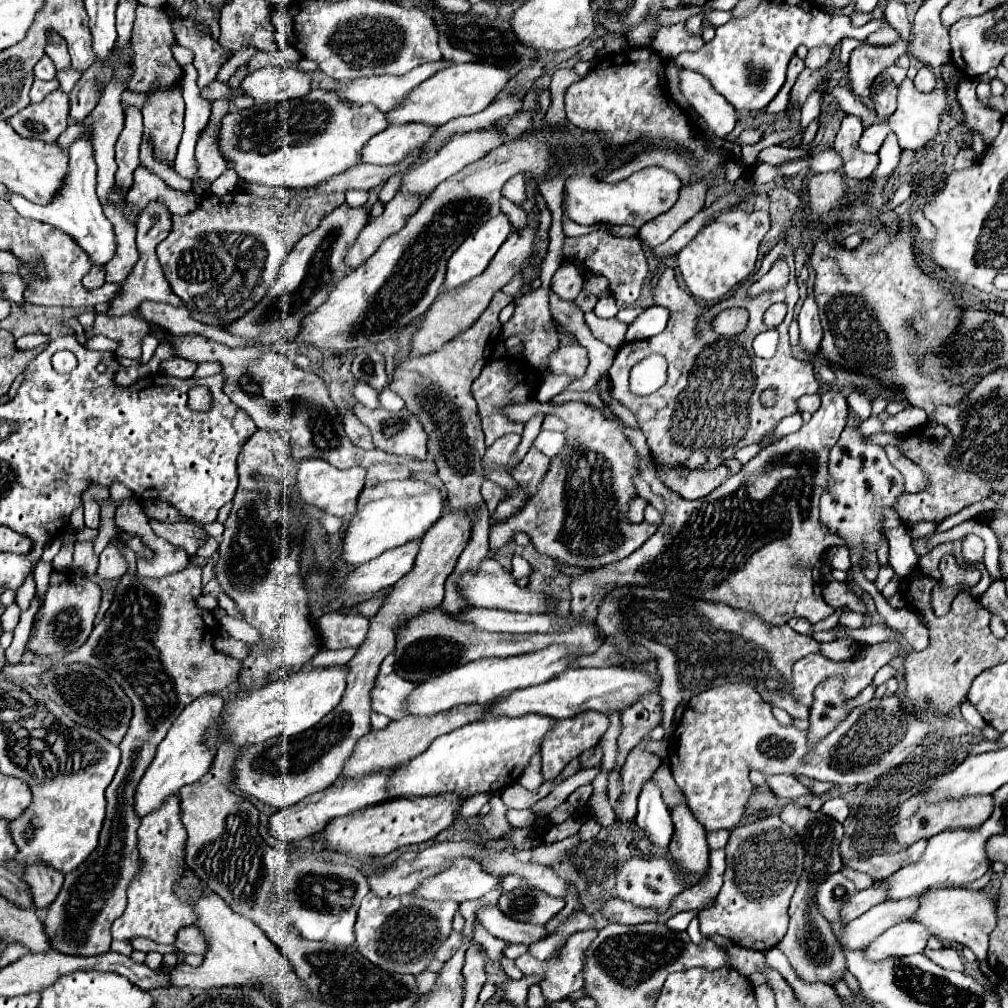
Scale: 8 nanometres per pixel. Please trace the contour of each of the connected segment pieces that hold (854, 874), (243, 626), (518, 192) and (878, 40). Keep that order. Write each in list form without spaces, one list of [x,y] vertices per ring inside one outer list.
[[[843,867],[841,870],[846,877],[851,877],[851,881],[859,885],[859,891],[870,887],[873,884],[873,879],[865,873],[851,870],[849,868]]]
[[[228,615],[221,619],[223,629],[233,638],[240,640],[248,645],[259,644],[262,637],[250,624],[243,623],[244,620],[234,619]]]
[[[514,175],[514,179],[510,179],[510,183],[506,183],[502,195],[508,197],[510,201],[514,201],[516,205],[524,205],[524,201],[526,201],[526,181],[524,181],[524,175]]]
[[[886,21],[878,31],[874,31],[870,37],[868,37],[868,43],[872,45],[892,45],[894,41],[898,41],[898,31]]]

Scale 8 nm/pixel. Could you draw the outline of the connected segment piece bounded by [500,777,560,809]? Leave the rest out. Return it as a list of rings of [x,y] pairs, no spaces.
[[[560,777],[554,779],[554,781],[544,781],[544,785],[540,789],[536,789],[536,791],[526,791],[518,783],[514,783],[514,785],[506,787],[500,797],[502,797],[506,807],[512,807],[512,809],[530,809],[536,801],[546,797],[558,781],[560,781]]]

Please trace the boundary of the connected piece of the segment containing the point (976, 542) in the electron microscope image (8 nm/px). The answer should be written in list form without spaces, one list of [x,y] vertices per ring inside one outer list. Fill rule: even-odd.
[[[966,535],[962,541],[962,553],[968,563],[976,563],[984,557],[984,541],[976,535]]]

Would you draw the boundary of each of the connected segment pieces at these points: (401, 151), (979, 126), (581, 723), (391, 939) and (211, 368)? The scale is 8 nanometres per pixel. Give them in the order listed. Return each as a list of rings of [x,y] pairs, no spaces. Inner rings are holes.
[[[424,123],[394,125],[374,135],[366,147],[362,147],[362,163],[372,165],[394,165],[402,161],[410,149],[426,143],[436,127]]]
[[[960,79],[958,83],[958,101],[962,103],[962,109],[966,111],[966,123],[968,127],[972,127],[974,131],[980,131],[984,135],[984,143],[992,143],[994,137],[1000,131],[1002,125],[1002,113],[992,109],[992,107],[984,107],[978,97],[976,97],[976,79]]]
[[[584,711],[582,715],[574,715],[574,719],[556,719],[550,733],[546,733],[546,739],[542,739],[542,749],[540,749],[542,775],[546,779],[558,777],[570,759],[582,755],[588,747],[596,747],[606,729],[608,729],[608,715],[602,715],[600,711]]]
[[[368,893],[362,899],[356,921],[358,951],[374,965],[392,973],[418,975],[434,959],[434,951],[452,931],[452,917],[458,909],[454,901],[426,901],[416,895],[380,899]]]
[[[206,362],[198,365],[194,379],[215,375],[222,371],[222,366],[218,362]]]

